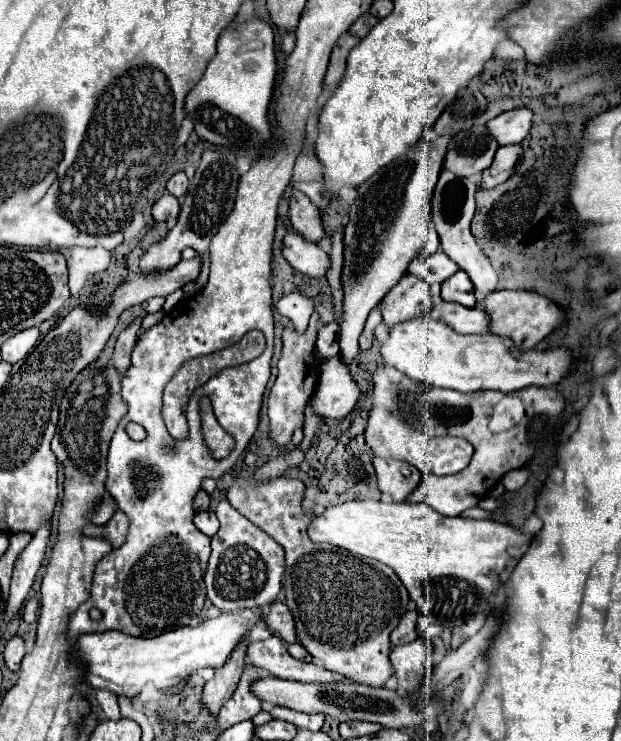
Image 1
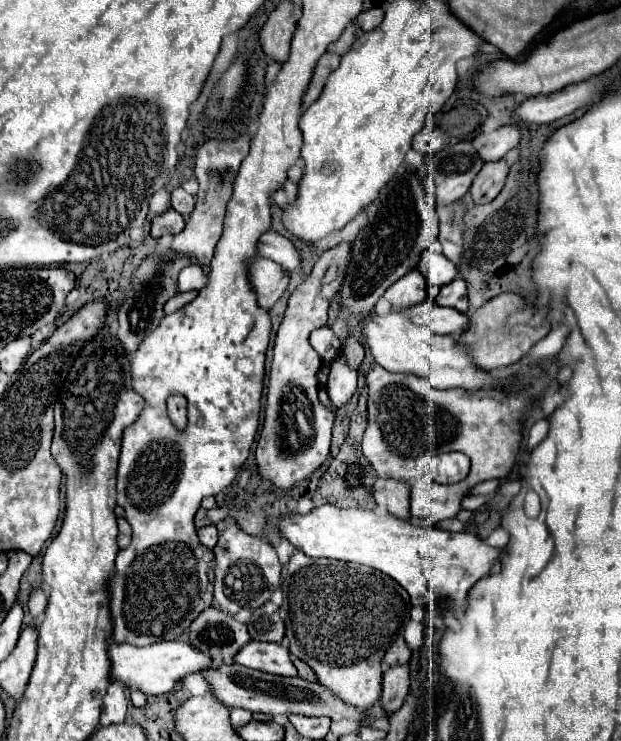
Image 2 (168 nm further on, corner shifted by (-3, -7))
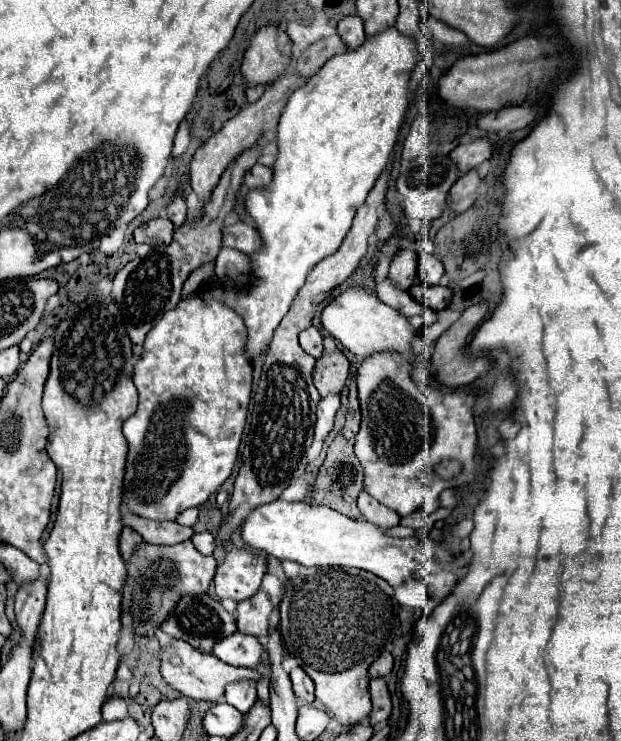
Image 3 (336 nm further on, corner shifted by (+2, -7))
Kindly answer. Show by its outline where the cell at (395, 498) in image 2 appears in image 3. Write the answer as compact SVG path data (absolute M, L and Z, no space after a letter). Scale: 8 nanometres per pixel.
M361 491L357 505L359 505L359 511L365 515L367 521L377 523L383 529L391 529L391 527L399 525L399 521L401 521L401 515L397 515L397 511L393 511L389 507L383 507L367 491Z

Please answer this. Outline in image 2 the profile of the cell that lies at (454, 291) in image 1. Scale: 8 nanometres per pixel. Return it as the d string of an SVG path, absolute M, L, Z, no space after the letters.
M456 279L454 283L448 283L440 289L438 297L434 299L442 307L452 307L456 311L468 311L468 297L466 297L466 283L462 279Z

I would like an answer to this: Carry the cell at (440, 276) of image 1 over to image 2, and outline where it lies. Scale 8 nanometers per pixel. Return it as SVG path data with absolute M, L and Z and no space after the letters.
M432 247L424 251L418 269L424 273L428 285L438 285L438 287L448 285L458 275L456 265L450 263L444 255L438 255Z

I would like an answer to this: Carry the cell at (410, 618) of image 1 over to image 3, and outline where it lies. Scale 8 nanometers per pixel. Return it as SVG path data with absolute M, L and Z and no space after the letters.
M385 651L385 653L381 653L379 659L369 667L369 675L371 675L371 677L385 677L385 675L391 673L391 669L393 669L393 655L391 655L389 651Z

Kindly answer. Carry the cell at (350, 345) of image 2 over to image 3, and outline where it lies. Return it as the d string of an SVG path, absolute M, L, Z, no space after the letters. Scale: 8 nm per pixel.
M335 349L331 355L317 359L317 373L313 371L313 385L321 393L321 397L341 391L349 375L349 361L343 351Z

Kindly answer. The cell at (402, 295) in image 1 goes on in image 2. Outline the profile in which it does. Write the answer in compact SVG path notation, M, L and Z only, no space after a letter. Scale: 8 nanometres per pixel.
M414 269L408 275L404 275L402 279L398 279L394 285L390 285L384 293L384 297L392 303L392 309L402 311L410 305L418 305L422 303L422 299L428 299L426 295L426 279L424 275Z

